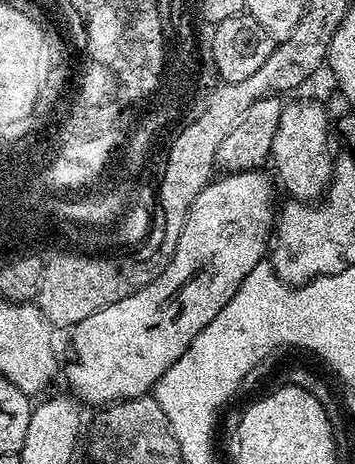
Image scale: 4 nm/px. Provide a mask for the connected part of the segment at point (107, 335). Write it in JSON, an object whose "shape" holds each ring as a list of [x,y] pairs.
{"shape":[[[260,170],[233,172],[221,175],[221,180],[216,178],[209,182],[202,194],[194,198],[190,214],[186,214],[182,234],[178,238],[178,250],[168,257],[166,270],[162,270],[150,286],[142,286],[138,294],[130,294],[130,298],[122,298],[122,302],[114,302],[114,306],[106,306],[106,310],[98,310],[90,314],[90,318],[82,318],[82,322],[71,329],[72,361],[68,364],[68,384],[72,387],[71,395],[81,405],[107,406],[117,400],[151,393],[162,374],[166,374],[166,370],[186,354],[190,342],[194,342],[218,310],[234,298],[246,274],[265,259],[274,232],[274,208],[272,212],[272,192],[262,173]]]}

